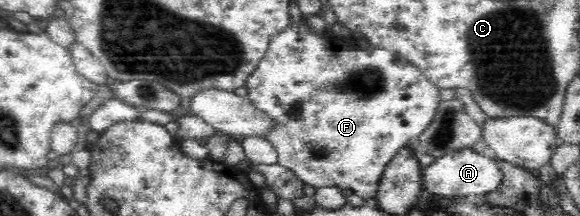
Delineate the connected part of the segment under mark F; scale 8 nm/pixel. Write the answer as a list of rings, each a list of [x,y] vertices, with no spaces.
[[[292,23],[292,25],[288,25],[287,28],[284,28],[272,37],[266,51],[266,56],[258,63],[255,70],[251,72],[250,77],[246,80],[245,87],[247,87],[247,95],[249,95],[246,99],[256,110],[259,110],[260,113],[265,114],[271,119],[272,127],[266,133],[263,133],[262,136],[278,152],[278,164],[286,167],[286,169],[290,169],[305,184],[312,185],[315,188],[341,187],[342,189],[352,189],[359,198],[371,200],[377,194],[382,174],[390,160],[396,155],[399,148],[403,148],[408,141],[412,141],[414,135],[419,137],[419,135],[422,135],[422,132],[426,131],[426,127],[435,120],[439,103],[442,101],[440,100],[441,88],[430,83],[418,67],[409,63],[398,54],[374,46],[370,46],[368,49],[364,49],[364,51],[356,51],[356,45],[346,41],[346,37],[334,37],[334,33],[316,35],[304,23]]]

